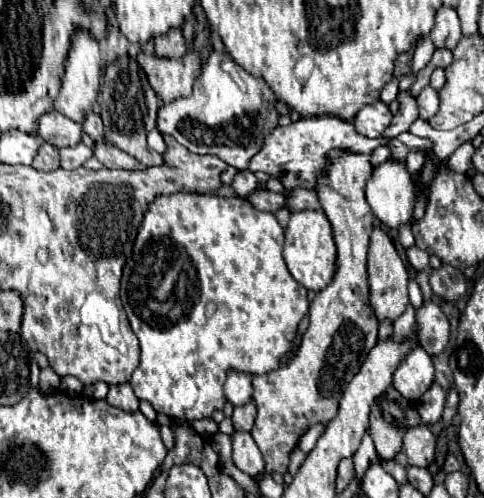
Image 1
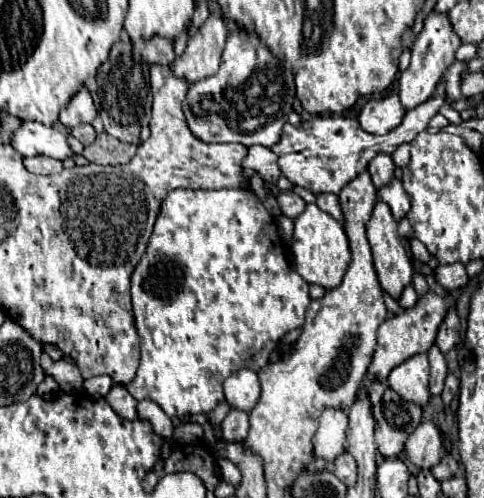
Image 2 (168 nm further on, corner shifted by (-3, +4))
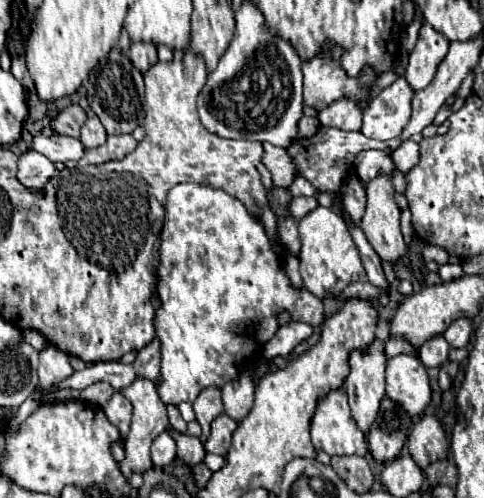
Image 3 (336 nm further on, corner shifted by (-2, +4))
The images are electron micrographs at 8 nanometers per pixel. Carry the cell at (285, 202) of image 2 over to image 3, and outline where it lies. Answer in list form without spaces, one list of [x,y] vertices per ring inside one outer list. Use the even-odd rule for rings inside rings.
[[[298,196],[298,198],[292,198],[290,202],[290,214],[294,220],[300,220],[302,216],[306,216],[310,210],[314,210],[318,206],[316,198],[306,198],[306,196]]]

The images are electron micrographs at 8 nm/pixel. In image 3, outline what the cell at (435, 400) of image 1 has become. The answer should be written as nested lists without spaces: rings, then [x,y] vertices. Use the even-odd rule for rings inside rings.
[[[434,336],[428,342],[424,342],[418,350],[418,358],[424,366],[428,368],[438,368],[448,360],[448,342],[444,340],[444,336]]]

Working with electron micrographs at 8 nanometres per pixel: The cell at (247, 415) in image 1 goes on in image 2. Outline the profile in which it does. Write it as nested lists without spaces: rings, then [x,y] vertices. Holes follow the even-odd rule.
[[[231,410],[221,422],[221,440],[225,442],[243,442],[249,432],[249,414]]]

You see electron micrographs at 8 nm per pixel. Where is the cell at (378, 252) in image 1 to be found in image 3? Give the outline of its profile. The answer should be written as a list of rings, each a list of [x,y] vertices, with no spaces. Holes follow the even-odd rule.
[[[378,176],[372,182],[368,182],[366,184],[366,196],[368,196],[368,204],[366,204],[366,212],[364,212],[364,218],[360,222],[360,228],[366,234],[372,248],[376,250],[376,254],[380,256],[380,260],[394,266],[406,254],[406,244],[402,240],[402,234],[400,234],[400,208],[394,202],[392,178],[390,176]]]

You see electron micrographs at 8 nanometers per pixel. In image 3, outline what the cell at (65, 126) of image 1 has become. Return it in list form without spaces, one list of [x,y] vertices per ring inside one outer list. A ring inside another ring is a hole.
[[[90,114],[90,118],[86,120],[86,124],[80,130],[80,140],[82,140],[84,148],[96,148],[106,142],[106,130],[102,128],[98,116]]]

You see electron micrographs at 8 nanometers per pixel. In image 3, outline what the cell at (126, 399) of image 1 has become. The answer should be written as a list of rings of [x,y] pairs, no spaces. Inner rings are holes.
[[[114,392],[114,396],[108,400],[106,408],[104,408],[104,414],[108,416],[108,420],[118,426],[122,438],[128,434],[130,430],[130,418],[132,418],[132,404],[120,394],[120,392]]]

